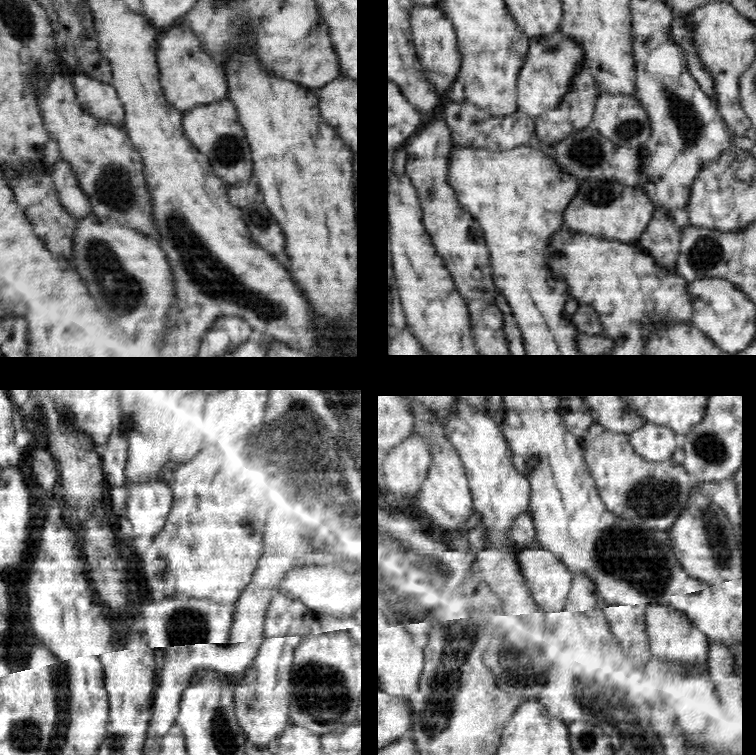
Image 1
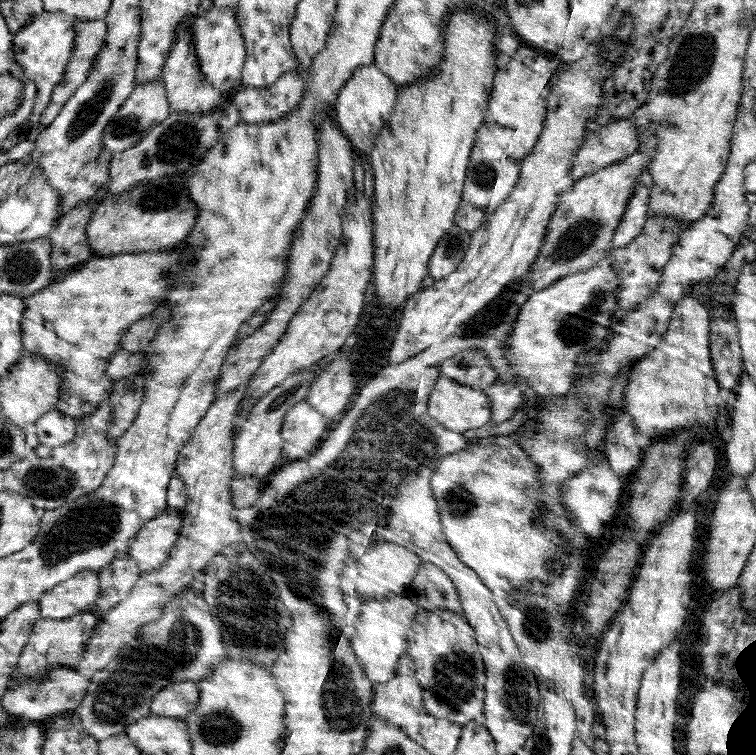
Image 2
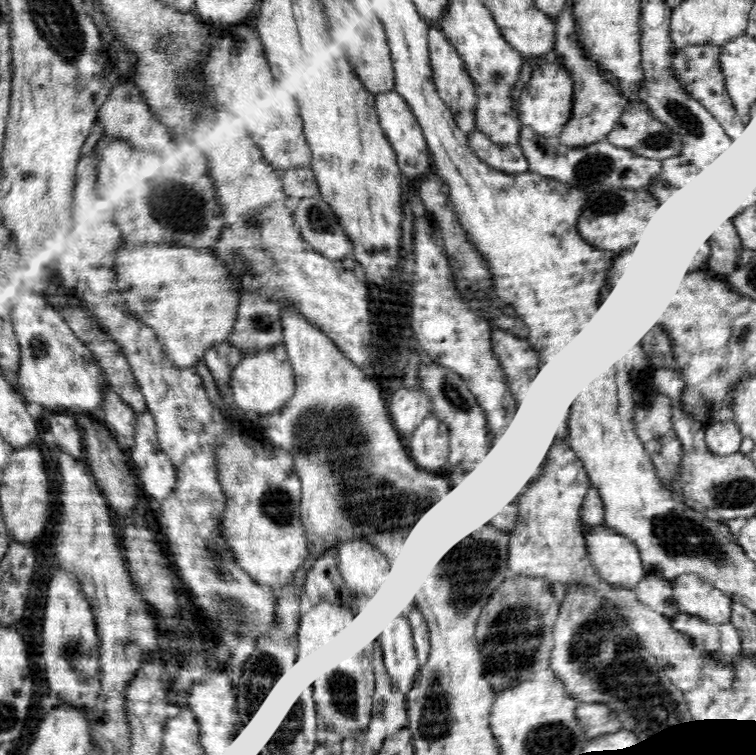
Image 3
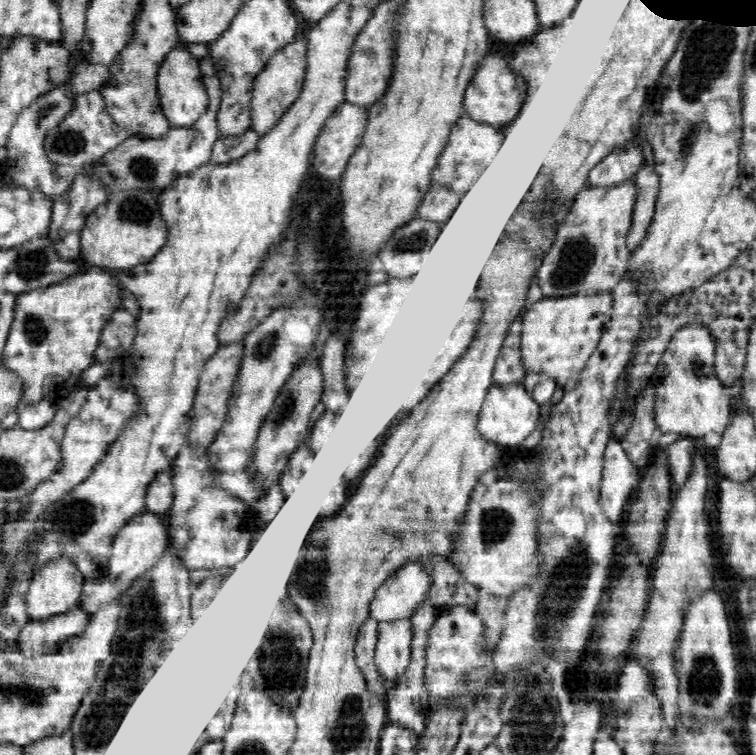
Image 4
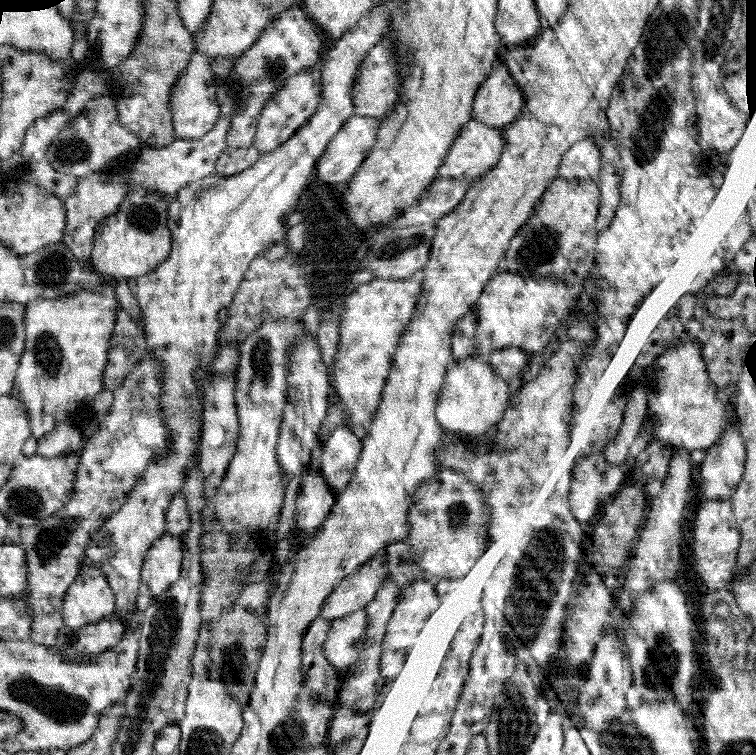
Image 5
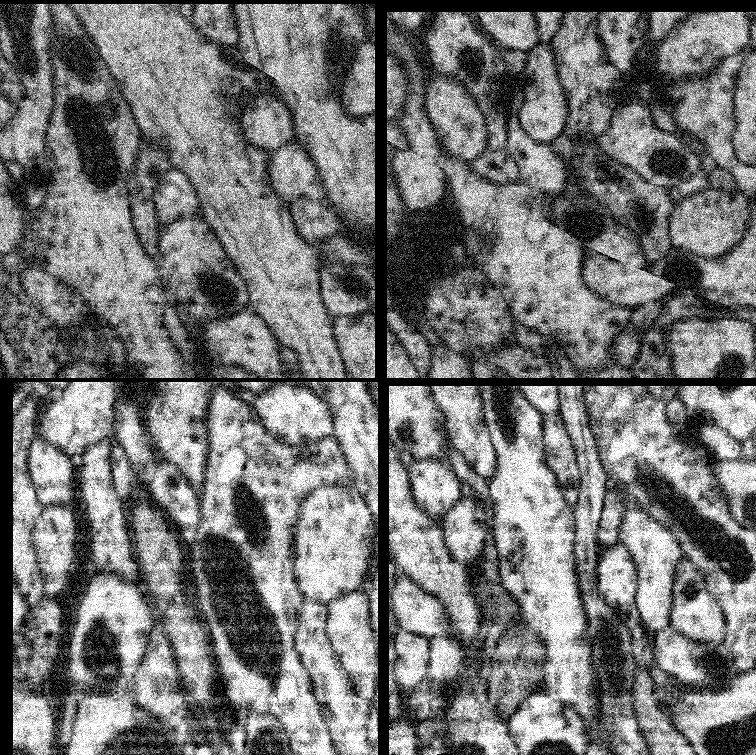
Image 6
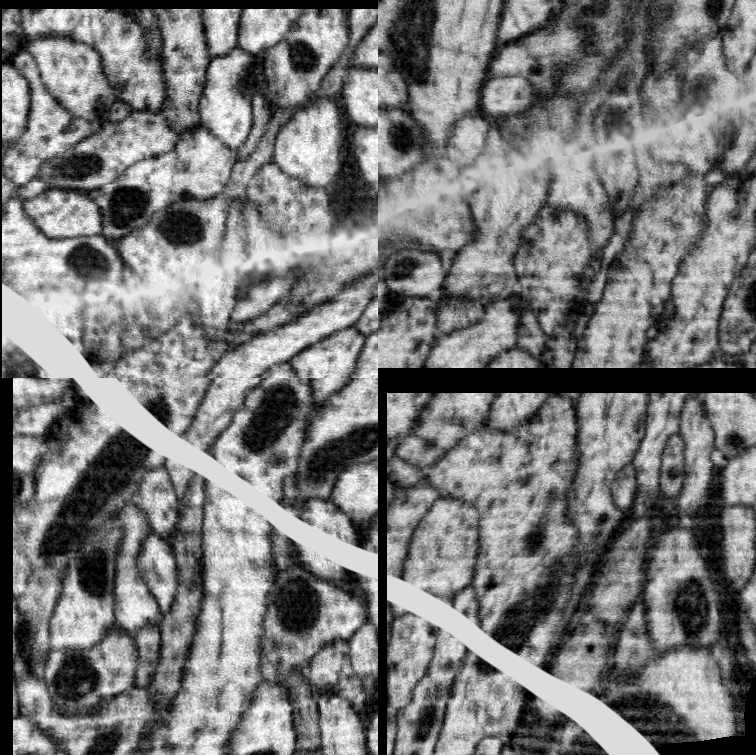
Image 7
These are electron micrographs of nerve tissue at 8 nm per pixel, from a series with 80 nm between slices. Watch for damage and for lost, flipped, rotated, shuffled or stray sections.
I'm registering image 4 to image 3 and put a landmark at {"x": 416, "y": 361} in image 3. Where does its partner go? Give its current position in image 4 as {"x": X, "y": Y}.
{"x": 318, "y": 370}

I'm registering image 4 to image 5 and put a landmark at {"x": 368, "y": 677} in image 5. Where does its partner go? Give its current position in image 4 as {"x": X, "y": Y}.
{"x": 415, "y": 691}

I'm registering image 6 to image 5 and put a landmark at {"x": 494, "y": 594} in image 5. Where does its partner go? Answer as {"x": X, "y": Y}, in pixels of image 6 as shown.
{"x": 283, "y": 609}

